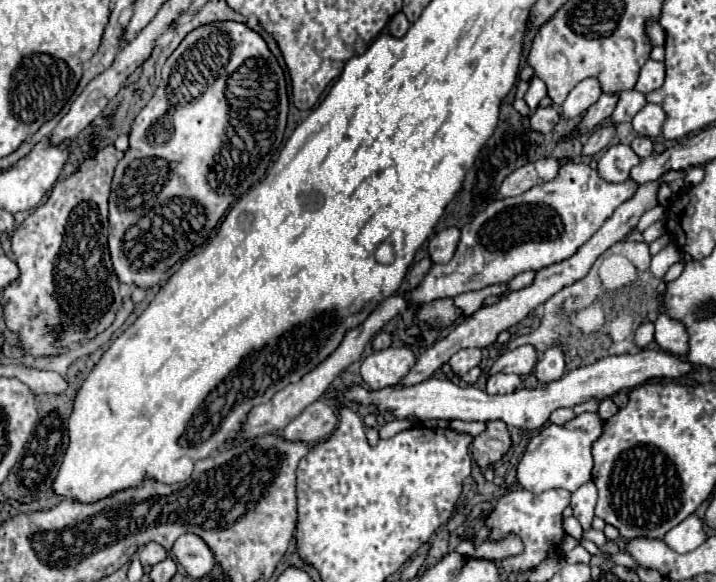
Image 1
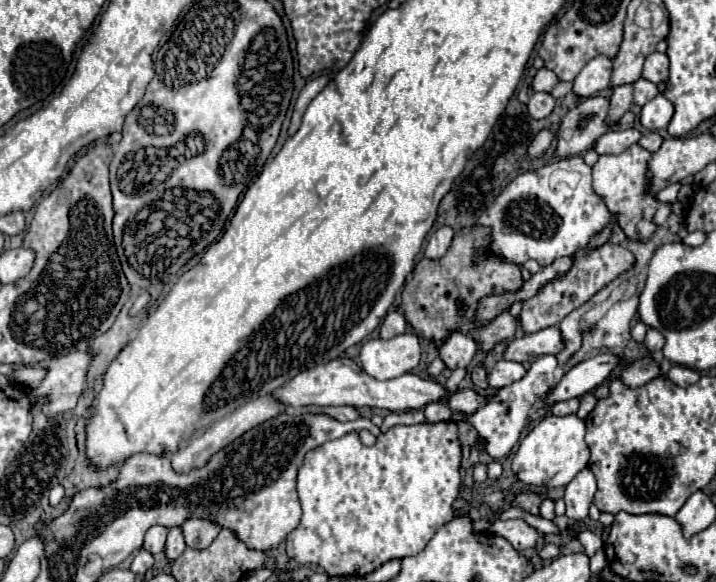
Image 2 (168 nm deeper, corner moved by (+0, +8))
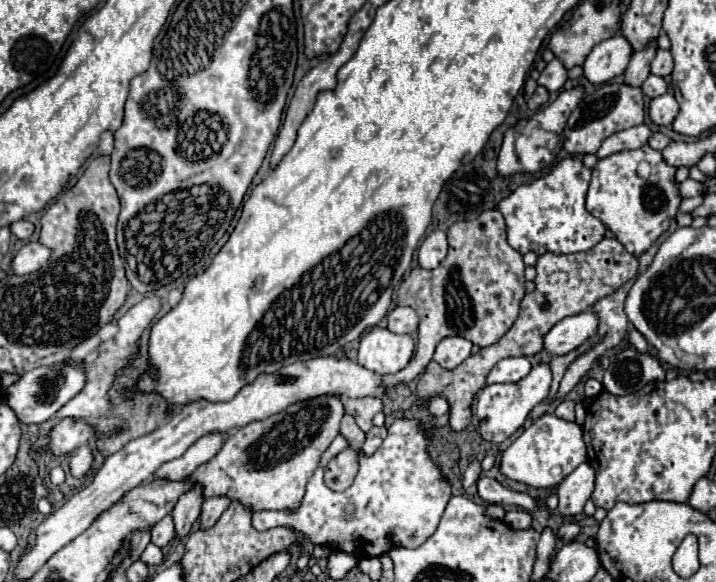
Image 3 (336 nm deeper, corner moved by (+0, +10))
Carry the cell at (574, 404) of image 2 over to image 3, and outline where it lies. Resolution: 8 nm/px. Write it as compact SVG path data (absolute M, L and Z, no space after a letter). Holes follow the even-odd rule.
M563 400L563 402L555 408L555 416L563 418L563 420L575 420L575 412L573 412L573 408L575 408L575 402L571 402L571 400Z

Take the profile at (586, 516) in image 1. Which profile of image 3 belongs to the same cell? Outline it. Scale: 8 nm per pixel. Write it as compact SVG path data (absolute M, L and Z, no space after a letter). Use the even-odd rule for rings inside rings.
M581 464L575 468L561 484L557 490L559 496L559 512L563 516L579 516L583 514L585 502L591 498L593 492L593 468L589 464Z

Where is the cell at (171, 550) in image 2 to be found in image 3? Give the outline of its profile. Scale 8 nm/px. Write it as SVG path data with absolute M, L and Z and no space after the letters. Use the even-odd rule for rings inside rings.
M195 486L195 490L183 494L183 498L179 498L179 502L175 504L173 510L173 522L175 522L175 534L177 538L185 538L191 532L193 522L199 518L199 510L203 504L203 496L199 486Z

